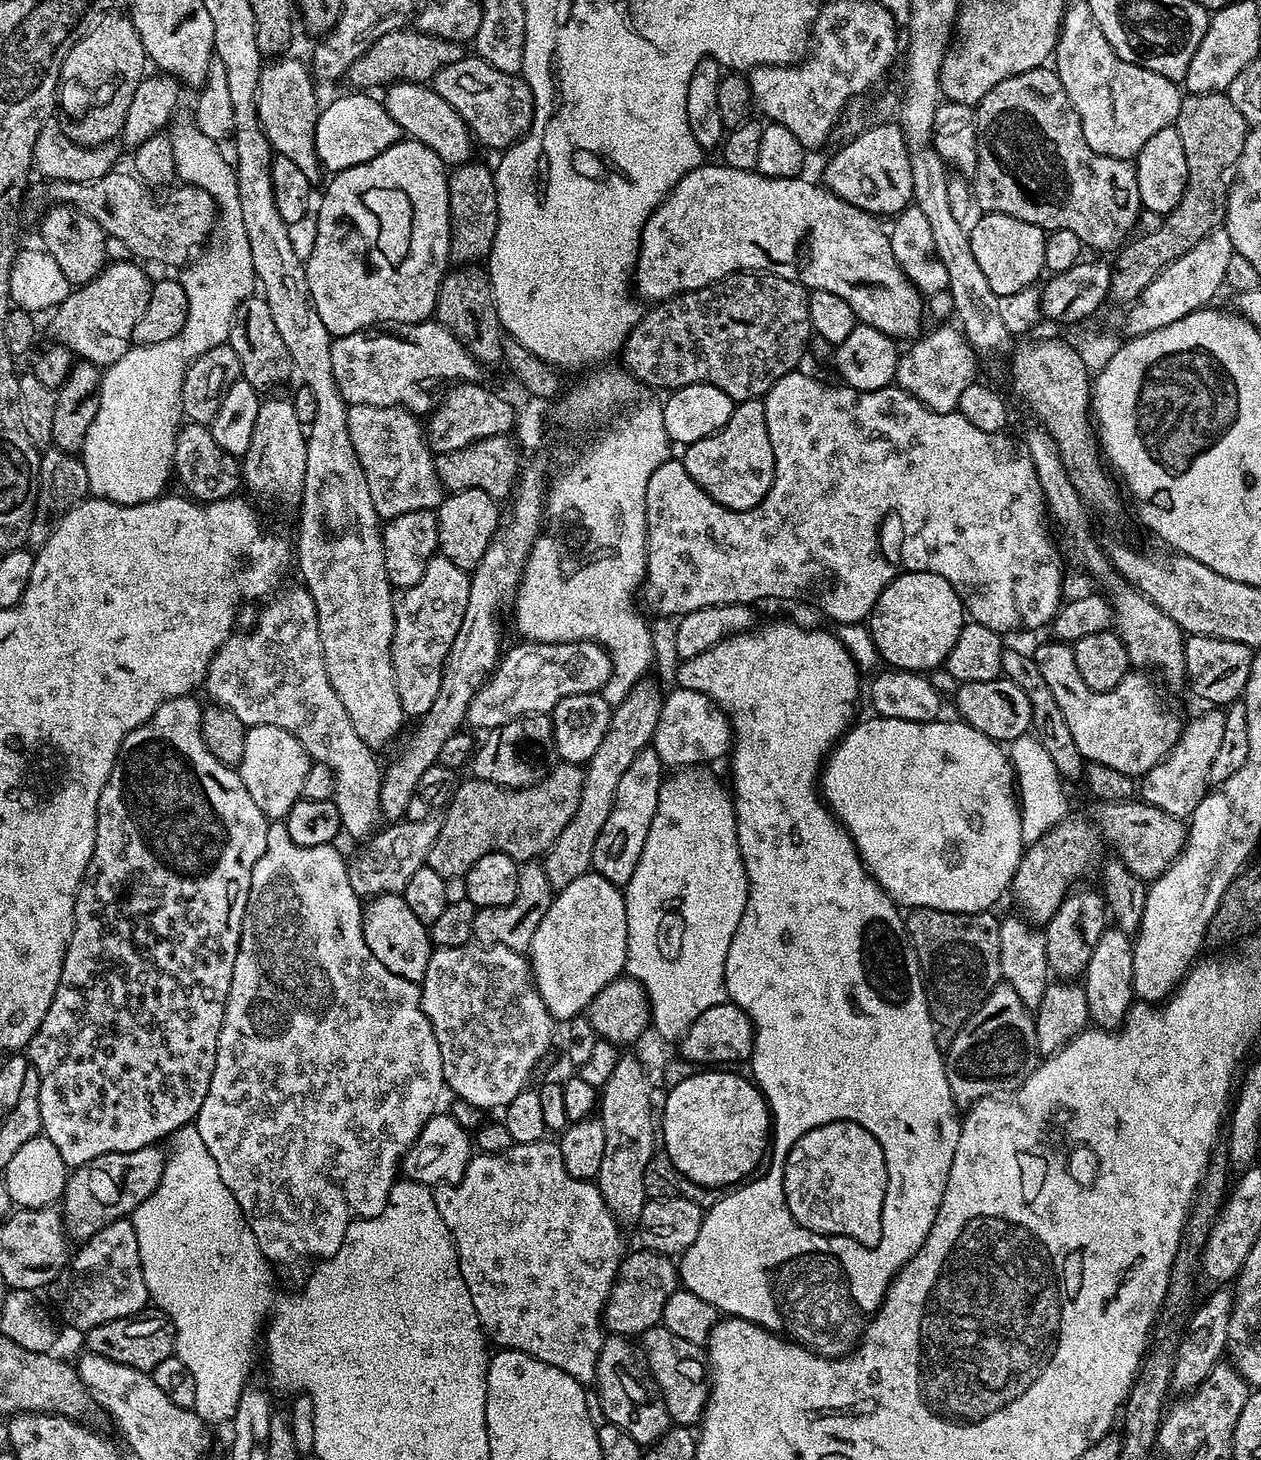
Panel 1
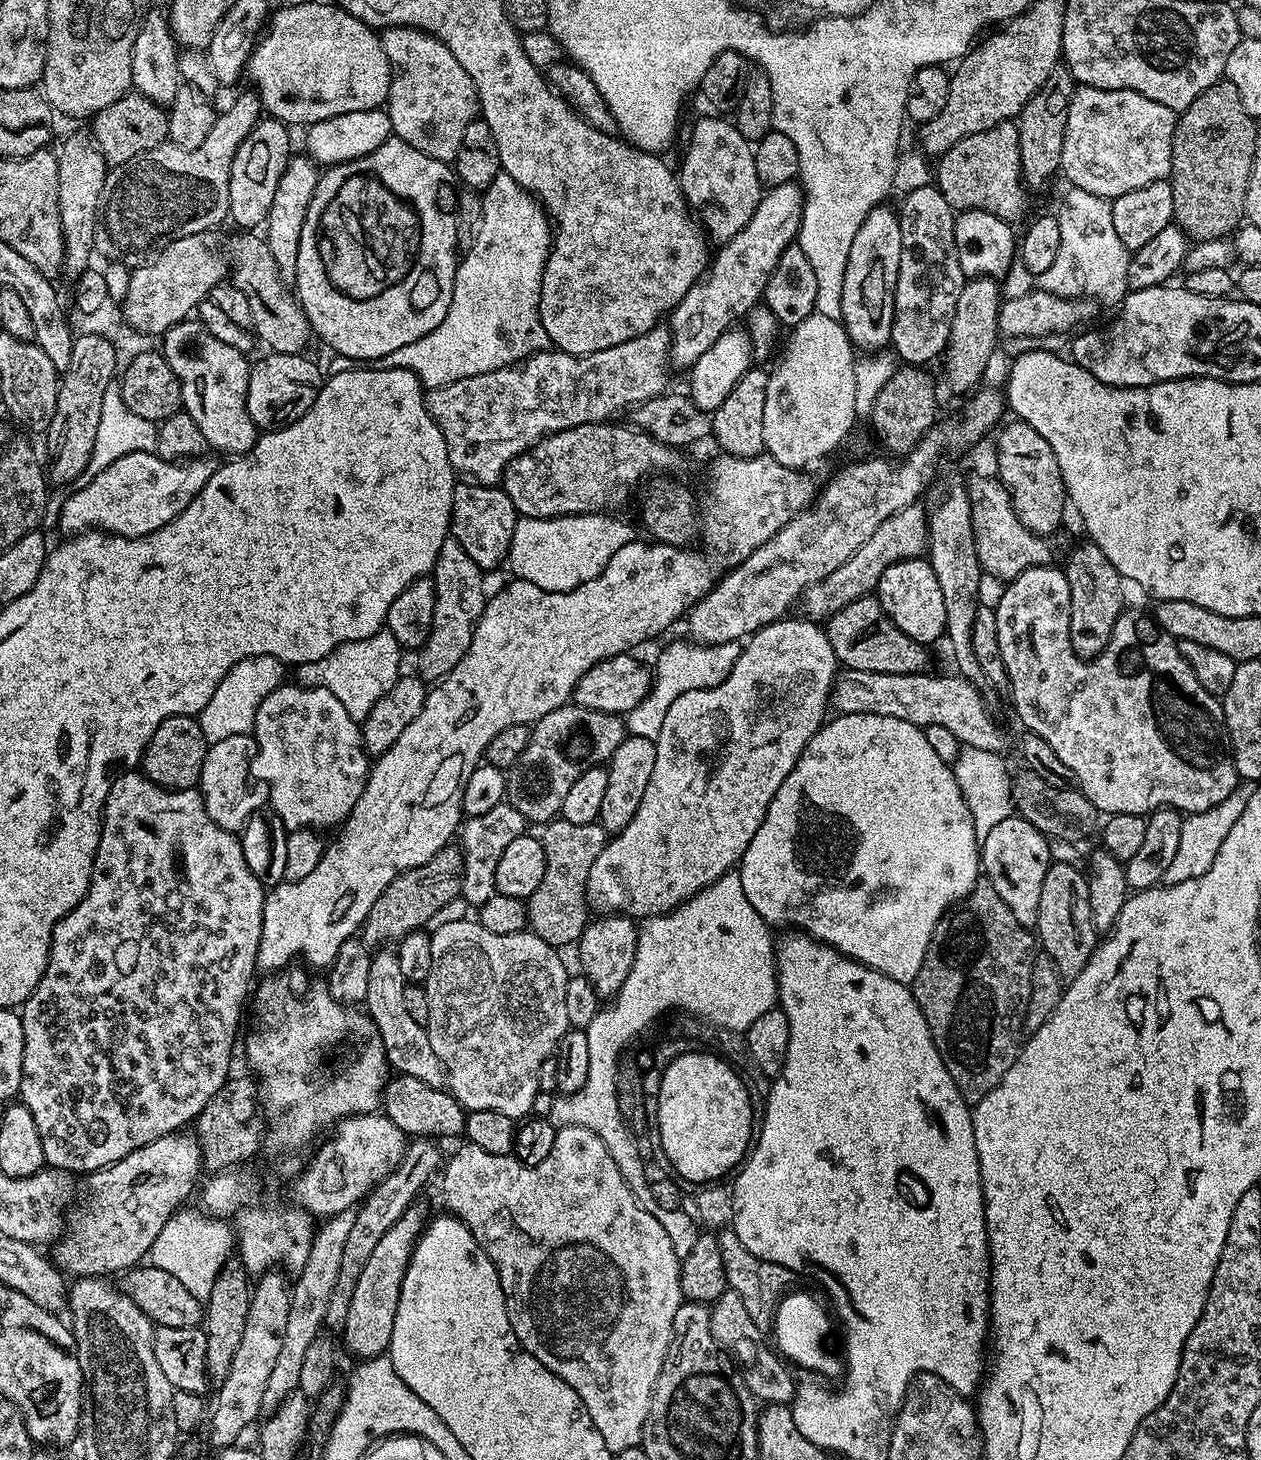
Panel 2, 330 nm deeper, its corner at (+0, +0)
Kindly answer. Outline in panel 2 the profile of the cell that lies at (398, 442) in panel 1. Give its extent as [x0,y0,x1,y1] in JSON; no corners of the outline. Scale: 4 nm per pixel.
[424,326,672,485]

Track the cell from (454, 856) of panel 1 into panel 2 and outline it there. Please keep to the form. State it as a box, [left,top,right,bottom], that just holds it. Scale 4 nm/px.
[362,846,464,946]

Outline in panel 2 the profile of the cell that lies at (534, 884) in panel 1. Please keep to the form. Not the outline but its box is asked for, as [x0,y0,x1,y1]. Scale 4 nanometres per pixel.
[526,818,610,945]

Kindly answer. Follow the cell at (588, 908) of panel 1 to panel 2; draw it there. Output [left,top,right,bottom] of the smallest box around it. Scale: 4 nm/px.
[586,618,838,918]

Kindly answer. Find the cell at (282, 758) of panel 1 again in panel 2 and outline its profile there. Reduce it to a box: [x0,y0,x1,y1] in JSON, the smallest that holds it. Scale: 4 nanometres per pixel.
[198,735,266,833]

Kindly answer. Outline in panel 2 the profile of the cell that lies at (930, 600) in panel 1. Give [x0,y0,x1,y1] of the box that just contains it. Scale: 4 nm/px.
[874,559,946,646]

